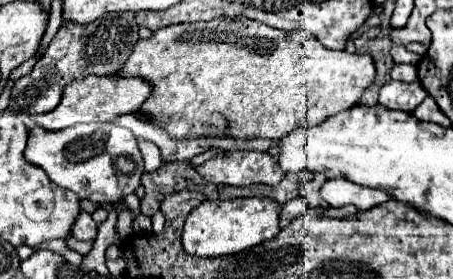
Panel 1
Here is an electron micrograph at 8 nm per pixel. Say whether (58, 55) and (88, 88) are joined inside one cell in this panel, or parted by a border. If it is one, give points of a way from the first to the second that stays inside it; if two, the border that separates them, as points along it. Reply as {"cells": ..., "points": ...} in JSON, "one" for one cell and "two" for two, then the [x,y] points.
{"cells":"two","points":[[32,118],[53,111],[61,102],[65,87],[73,81],[86,79],[89,75],[114,75],[116,77]]}

